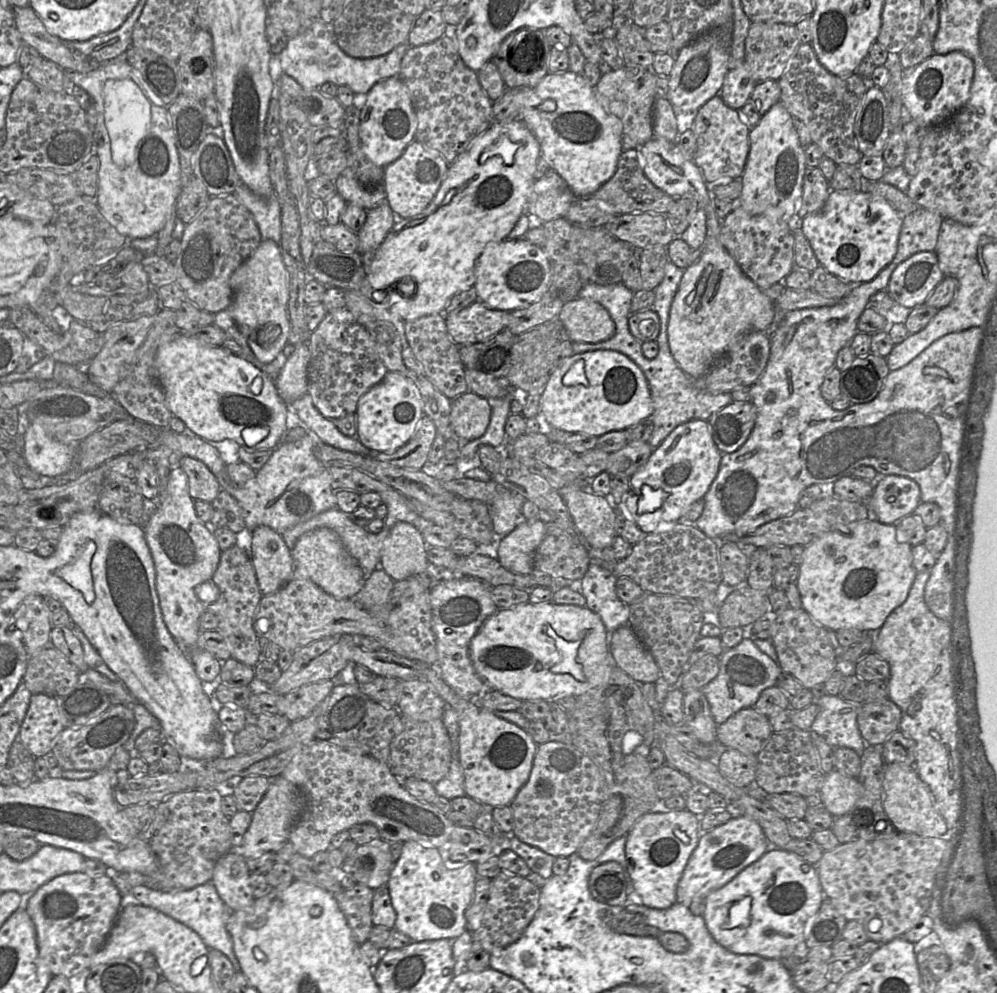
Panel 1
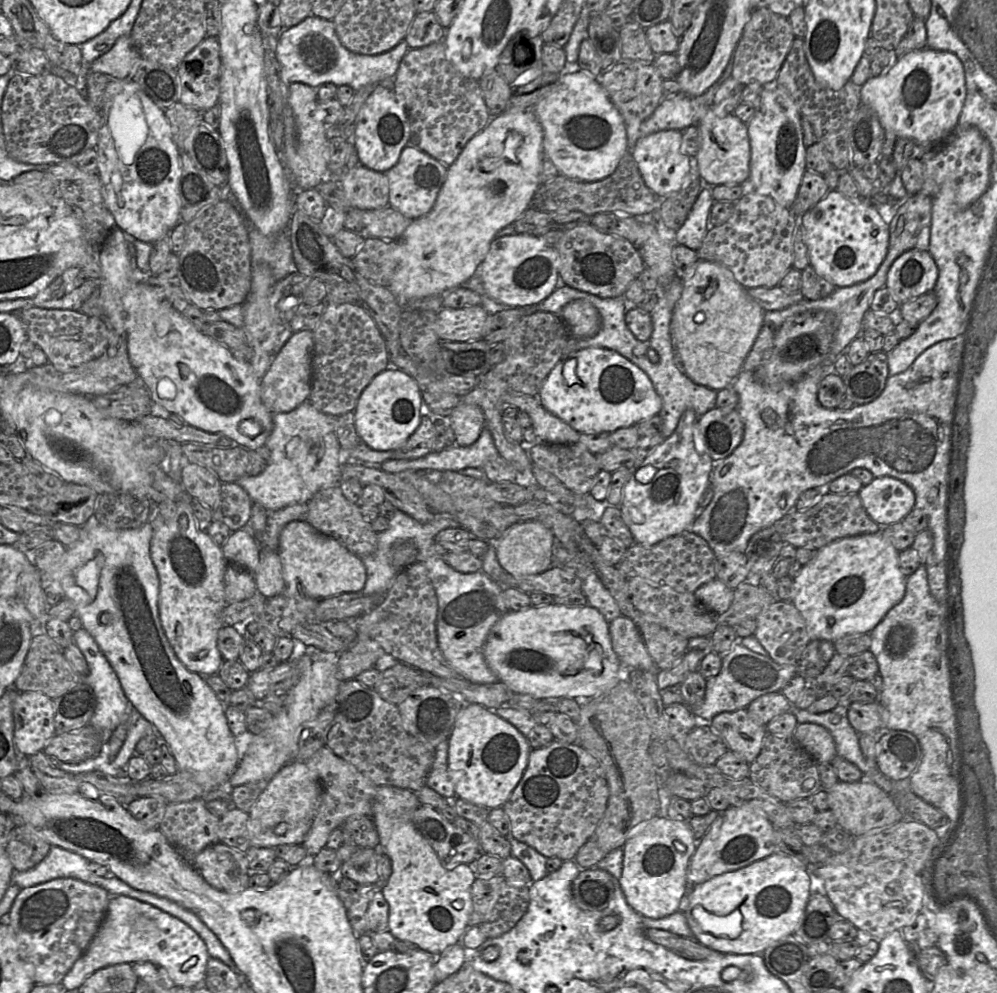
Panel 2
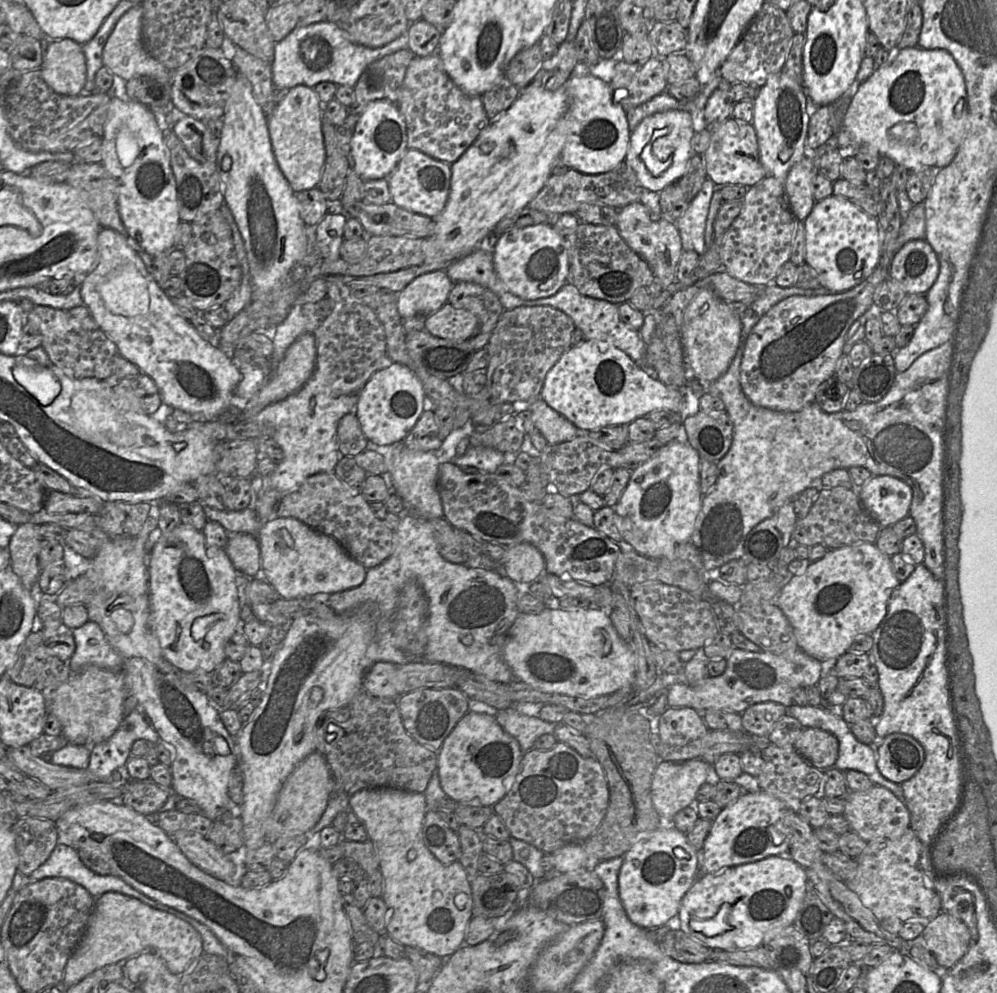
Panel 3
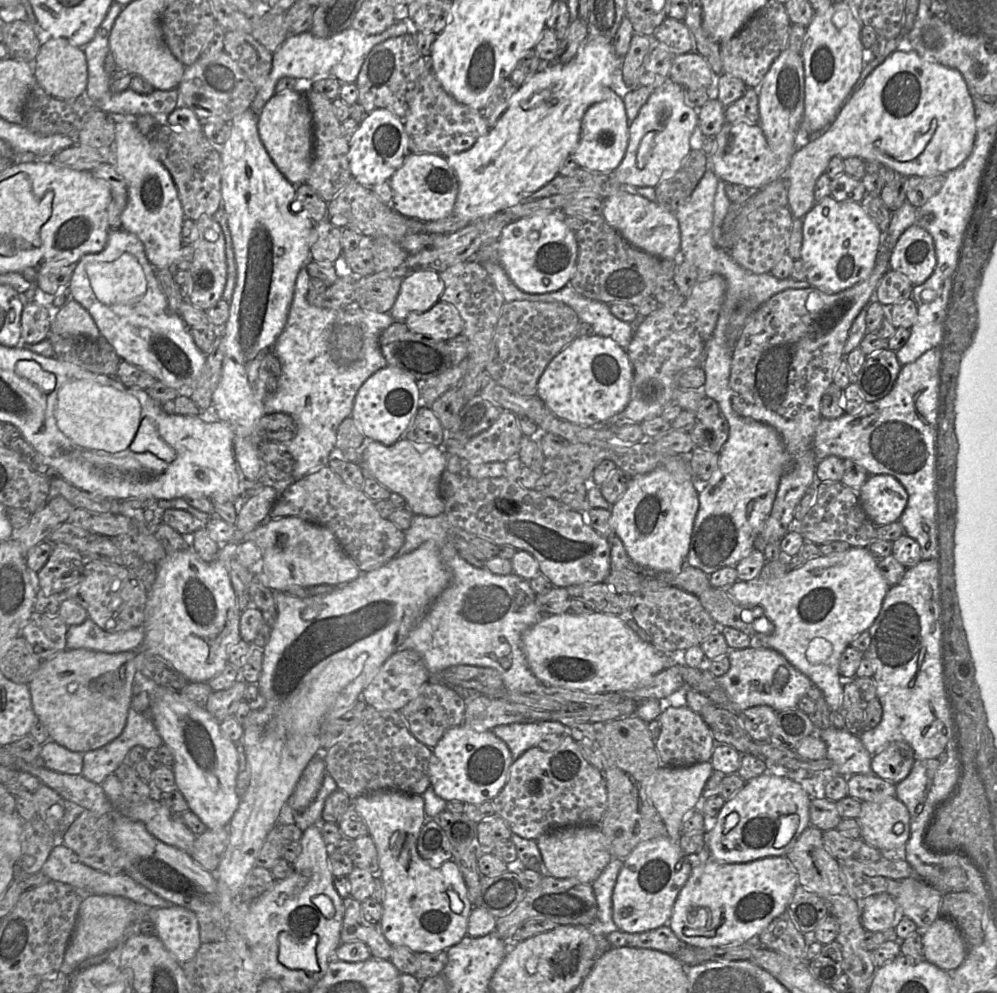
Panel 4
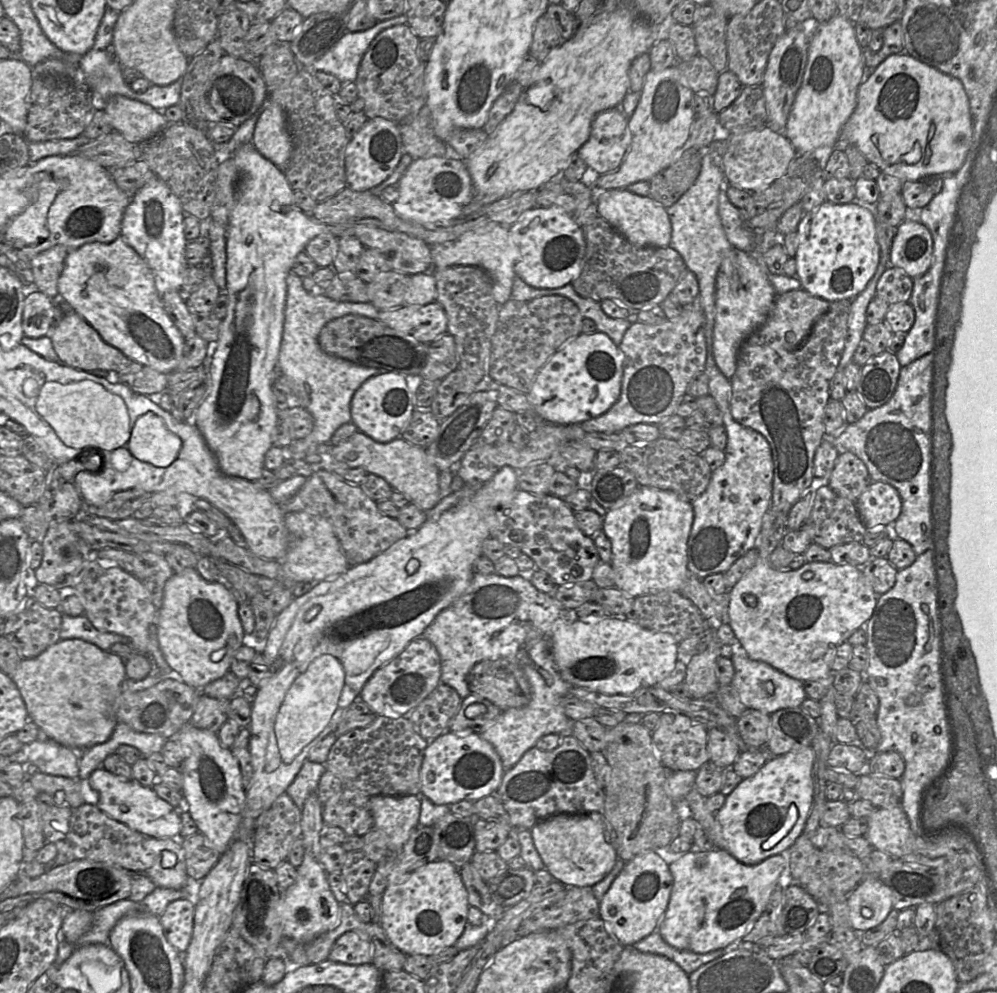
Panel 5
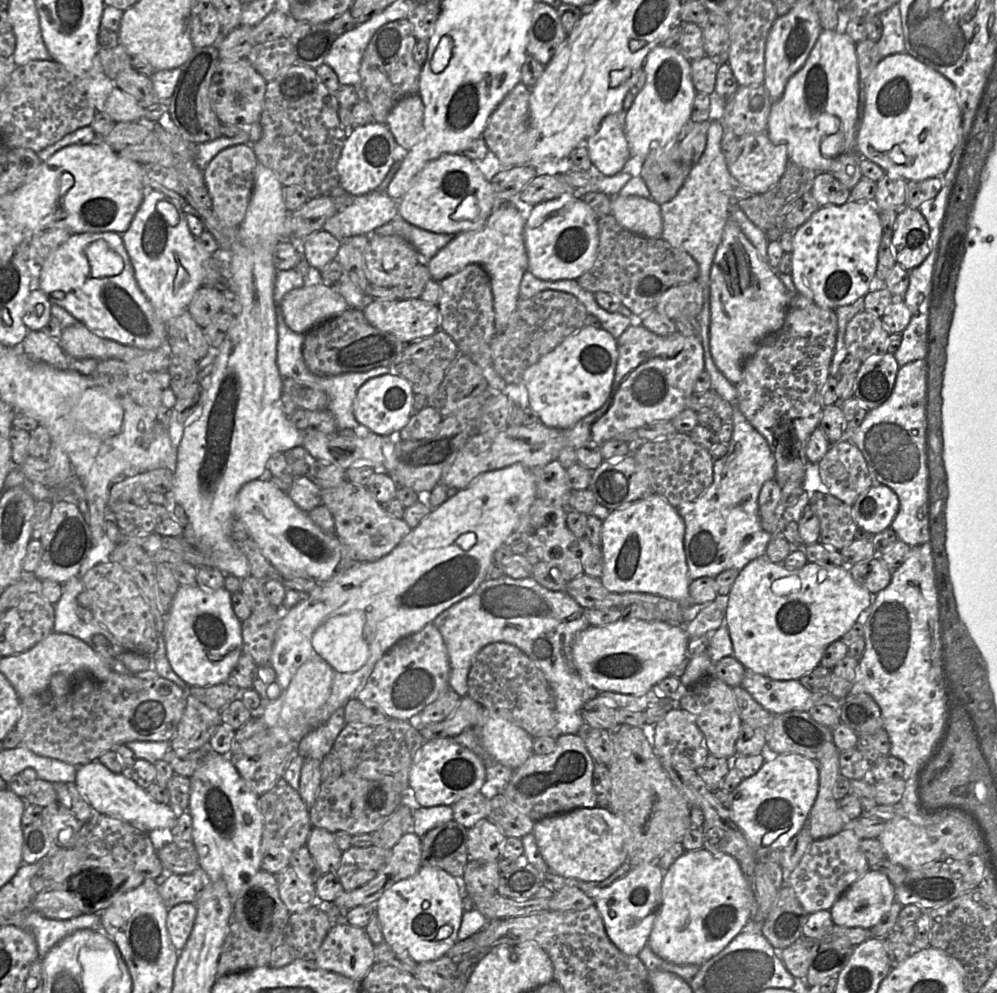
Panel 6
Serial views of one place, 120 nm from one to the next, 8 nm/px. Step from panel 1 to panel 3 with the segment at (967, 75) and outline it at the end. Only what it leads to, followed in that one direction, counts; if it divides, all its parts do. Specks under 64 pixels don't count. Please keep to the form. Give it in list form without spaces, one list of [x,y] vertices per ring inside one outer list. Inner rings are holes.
[[[909,47],[892,64],[880,66],[858,87],[837,135],[841,157],[854,157],[859,147],[872,147],[909,171],[948,165],[968,129],[966,83],[945,50]]]

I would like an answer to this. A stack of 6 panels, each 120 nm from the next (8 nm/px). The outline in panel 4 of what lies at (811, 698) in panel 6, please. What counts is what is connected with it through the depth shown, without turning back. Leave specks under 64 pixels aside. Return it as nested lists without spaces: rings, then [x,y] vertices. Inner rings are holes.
[[[770,648],[730,649],[728,658],[730,668],[726,674],[717,677],[717,682],[725,690],[735,713],[758,705],[770,706],[777,712],[796,708],[813,684],[782,654]]]

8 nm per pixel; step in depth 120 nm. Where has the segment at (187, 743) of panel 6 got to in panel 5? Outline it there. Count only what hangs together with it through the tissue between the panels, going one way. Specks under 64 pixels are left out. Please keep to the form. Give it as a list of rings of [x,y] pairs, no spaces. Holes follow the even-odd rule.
[[[200,695],[190,724],[196,728],[217,733],[228,720],[230,699],[211,698]]]

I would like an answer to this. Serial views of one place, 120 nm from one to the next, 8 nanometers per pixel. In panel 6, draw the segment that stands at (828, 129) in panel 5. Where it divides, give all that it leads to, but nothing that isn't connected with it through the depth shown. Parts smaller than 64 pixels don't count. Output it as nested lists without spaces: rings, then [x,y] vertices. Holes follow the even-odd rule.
[[[824,29],[804,65],[789,78],[782,97],[772,103],[766,132],[773,143],[786,145],[790,161],[815,172],[829,172],[840,155],[854,149],[858,101],[856,43],[842,29]]]

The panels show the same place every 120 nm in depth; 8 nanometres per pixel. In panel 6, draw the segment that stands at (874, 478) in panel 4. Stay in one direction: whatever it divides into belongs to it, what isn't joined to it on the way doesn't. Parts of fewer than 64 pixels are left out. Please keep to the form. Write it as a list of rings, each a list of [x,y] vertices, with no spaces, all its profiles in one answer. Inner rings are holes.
[[[873,485],[856,498],[852,517],[858,528],[877,534],[891,526],[898,510],[898,496],[886,485]]]

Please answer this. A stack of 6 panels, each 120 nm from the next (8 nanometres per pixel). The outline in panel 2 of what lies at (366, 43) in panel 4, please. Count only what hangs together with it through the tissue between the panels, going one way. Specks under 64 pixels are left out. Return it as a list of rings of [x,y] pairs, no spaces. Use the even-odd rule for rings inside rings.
[[[311,15],[299,24],[283,29],[277,45],[277,60],[281,67],[281,80],[288,85],[304,83],[317,89],[324,83],[333,83],[337,87],[348,85],[358,91],[367,85],[393,82],[409,49],[407,42],[402,40],[391,50],[377,55],[351,52],[340,42],[333,20]]]

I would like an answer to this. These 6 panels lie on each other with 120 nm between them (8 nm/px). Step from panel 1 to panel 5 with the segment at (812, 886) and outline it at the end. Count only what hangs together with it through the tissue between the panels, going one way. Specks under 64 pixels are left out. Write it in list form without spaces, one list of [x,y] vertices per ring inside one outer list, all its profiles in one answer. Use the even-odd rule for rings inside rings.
[[[724,849],[685,853],[669,865],[673,885],[668,906],[660,919],[659,934],[678,950],[706,954],[725,948],[743,937],[760,917],[786,866],[787,852],[768,857],[756,865],[745,865]]]

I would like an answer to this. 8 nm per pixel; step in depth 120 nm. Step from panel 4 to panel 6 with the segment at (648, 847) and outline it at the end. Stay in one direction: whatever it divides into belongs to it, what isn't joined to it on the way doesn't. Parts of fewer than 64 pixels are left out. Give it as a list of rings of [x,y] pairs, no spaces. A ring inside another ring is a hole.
[[[656,863],[632,868],[624,877],[606,888],[597,887],[598,882],[586,882],[566,878],[565,884],[583,891],[597,908],[609,940],[624,954],[637,956],[648,943],[654,921],[660,909],[660,893],[664,876]]]

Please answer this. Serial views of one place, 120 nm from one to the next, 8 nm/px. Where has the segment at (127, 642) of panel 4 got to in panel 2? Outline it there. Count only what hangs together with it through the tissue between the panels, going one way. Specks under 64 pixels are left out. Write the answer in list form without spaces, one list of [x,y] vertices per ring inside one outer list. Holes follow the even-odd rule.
[[[82,627],[73,632],[73,640],[88,664],[88,673],[83,676],[83,682],[93,688],[96,696],[96,708],[90,725],[99,730],[114,730],[121,723],[128,721],[133,706],[125,696],[117,674],[90,633]]]

